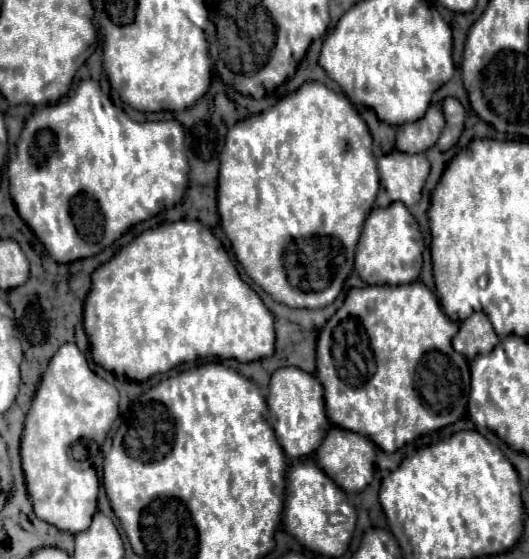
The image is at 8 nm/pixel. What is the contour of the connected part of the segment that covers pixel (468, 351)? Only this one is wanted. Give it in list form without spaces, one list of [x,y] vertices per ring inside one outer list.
[[[474,312],[468,320],[460,322],[460,330],[452,340],[452,346],[456,352],[460,352],[468,360],[472,360],[478,354],[490,354],[498,342],[500,340],[498,340],[490,320],[486,318],[486,314]]]

